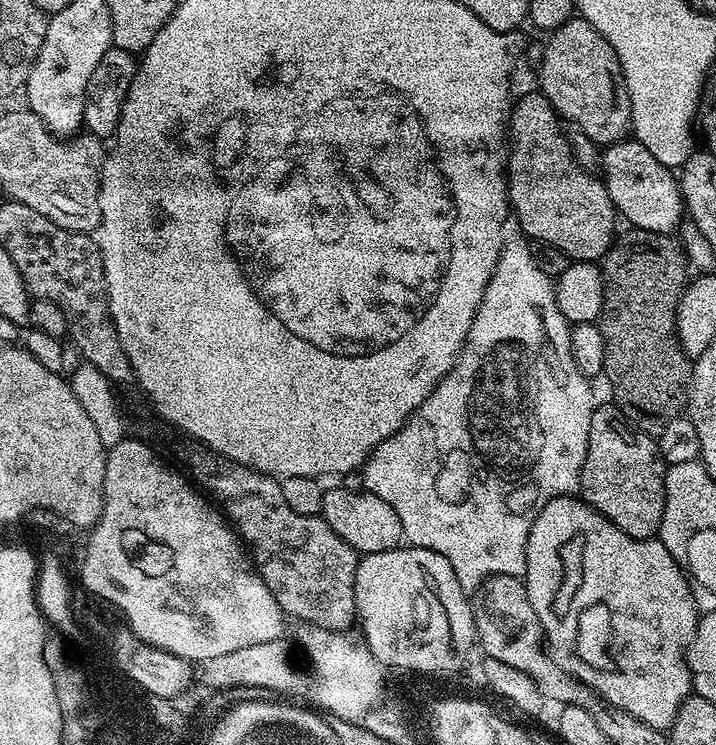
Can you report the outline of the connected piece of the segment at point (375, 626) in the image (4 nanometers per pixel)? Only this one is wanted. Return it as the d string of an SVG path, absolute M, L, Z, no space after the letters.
M401 546L399 548L391 548L385 552L370 552L359 557L356 573L354 574L354 602L356 603L356 620L358 621L358 628L364 631L364 637L362 637L363 643L372 651L374 658L378 658L379 662L387 665L389 669L405 668L408 672L430 672L430 674L440 674L440 662L434 662L434 660L426 660L424 656L420 656L418 652L412 652L412 638L416 642L416 634L420 628L424 628L424 604L430 604L430 602L424 602L424 600L440 600L440 594L438 594L438 588L434 584L432 578L428 578L432 572L428 570L454 570L454 566L450 566L450 562L446 562L446 558L442 558L442 554L438 554L434 550L426 550L425 548L414 548L411 546Z

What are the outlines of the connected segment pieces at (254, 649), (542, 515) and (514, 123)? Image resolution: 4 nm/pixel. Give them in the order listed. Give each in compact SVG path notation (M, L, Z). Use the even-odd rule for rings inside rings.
M276 637L271 639L270 642L255 643L254 646L246 646L239 650L234 650L233 653L222 654L221 657L210 658L201 663L198 672L198 682L212 690L222 690L222 692L229 692L232 687L238 687L241 690L247 690L247 688L256 688L258 690L270 690L272 692L284 692L286 696L292 696L288 694L294 694L298 690L302 689L306 680L303 674L292 664L290 660L290 652L288 650L288 644L284 641L283 637Z
M575 495L559 496L546 502L546 506L542 506L542 510L530 526L526 546L526 570L522 579L530 594L530 606L534 606L534 614L538 614L540 629L544 631L544 638L553 660L569 676L575 676L581 684L585 684L586 687L599 694L613 708L619 708L621 712L632 714L634 718L638 718L638 722L646 722L646 726L651 728L671 729L672 723L676 721L680 705L694 692L692 671L688 665L688 648L696 633L698 609L692 593L692 585L688 577L684 575L684 569L670 554L670 550L666 550L662 541L658 538L651 540L630 538L630 534L618 530L618 526L614 526L614 522L610 522L601 512L597 512L596 509L585 504L583 499L577 498Z
M530 90L525 91L524 104L520 104L520 108L510 114L510 119L507 121L506 136L510 143L507 145L508 149L508 203L510 205L511 215L514 217L515 223L520 225L520 231L525 236L531 238L533 241L541 244L549 244L550 246L558 246L558 250L562 250L568 255L569 261L575 262L577 260L591 260L593 262L599 261L608 249L612 247L617 235L616 220L618 221L618 213L616 207L612 205L610 194L606 190L603 179L599 175L593 174L591 171L583 169L582 166L575 161L572 147L569 144L569 137L566 132L563 132L561 121L558 119L556 112L553 110L552 105L545 102L541 98L539 91Z

